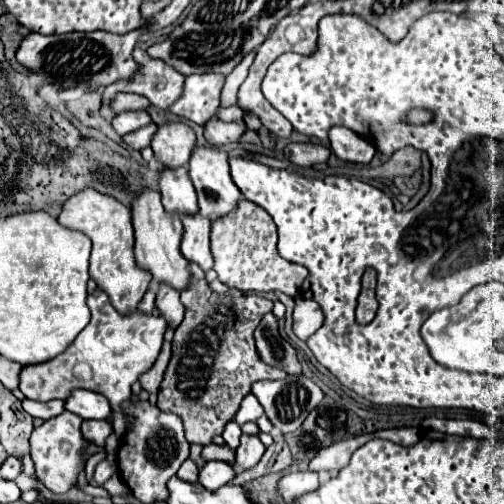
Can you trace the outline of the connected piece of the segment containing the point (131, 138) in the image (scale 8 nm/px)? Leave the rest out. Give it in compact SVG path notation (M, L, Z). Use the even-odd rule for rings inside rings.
M152 125L152 129L150 127L144 127L140 131L134 131L130 135L124 135L124 143L130 145L130 147L134 147L134 149L144 149L144 147L150 145L152 135L154 135L154 125Z

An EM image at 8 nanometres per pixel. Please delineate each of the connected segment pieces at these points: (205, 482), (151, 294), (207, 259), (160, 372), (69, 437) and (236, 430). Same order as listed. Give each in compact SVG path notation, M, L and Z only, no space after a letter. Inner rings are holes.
M210 461L206 463L200 473L198 473L198 483L204 487L204 489L218 489L226 483L230 483L234 477L234 471L232 471L232 465L230 463L224 463L224 461Z
M150 283L150 287L148 287L146 295L142 297L142 301L140 301L140 305L138 305L138 309L140 309L142 313L152 313L152 309L154 309L154 297L156 297L156 289L158 289L158 285Z
M200 213L186 215L182 219L184 235L180 243L180 251L188 261L198 263L204 271L212 269L212 253L210 253L210 219Z
M164 341L162 353L158 355L156 363L146 373L142 373L142 377L140 377L142 389L146 389L148 393L158 393L158 387L162 383L162 377L164 377L164 371L166 371L168 361L170 361L170 343Z
M64 411L58 417L44 421L44 425L34 429L34 433L30 437L30 455L34 461L36 477L54 493L66 493L74 485L74 481L82 469L82 449L86 445L86 439L82 437L80 423L82 423L82 419L78 415Z
M234 419L228 421L228 423L226 423L226 429L222 431L222 439L226 441L226 445L228 445L230 449L236 449L236 447L240 445L240 435L242 435L242 431L240 431L240 427L236 425L236 421L234 421Z

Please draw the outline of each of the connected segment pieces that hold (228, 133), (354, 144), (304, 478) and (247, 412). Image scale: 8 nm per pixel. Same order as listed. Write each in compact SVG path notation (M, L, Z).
M212 117L204 127L204 137L214 147L224 147L236 143L246 133L246 123L224 123L218 117Z
M334 127L328 133L330 137L330 145L332 151L344 159L344 161L352 161L352 163L370 163L376 147L366 143L362 137L358 137L354 131L346 129L346 127Z
M294 471L294 473L284 475L278 483L280 501L284 503L290 503L298 495L304 495L314 489L318 489L318 473L314 471Z
M248 393L244 399L242 399L242 405L240 405L240 409L238 409L238 413L236 413L236 421L238 421L238 425L244 425L244 423L248 423L248 421L256 421L260 415L264 415L264 409L262 409L262 405L258 403L258 399L252 395L252 393Z

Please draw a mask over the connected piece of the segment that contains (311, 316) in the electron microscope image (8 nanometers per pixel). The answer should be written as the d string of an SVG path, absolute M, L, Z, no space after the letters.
M296 297L296 309L294 309L294 333L302 339L308 341L310 335L314 335L324 321L324 313L318 303Z

